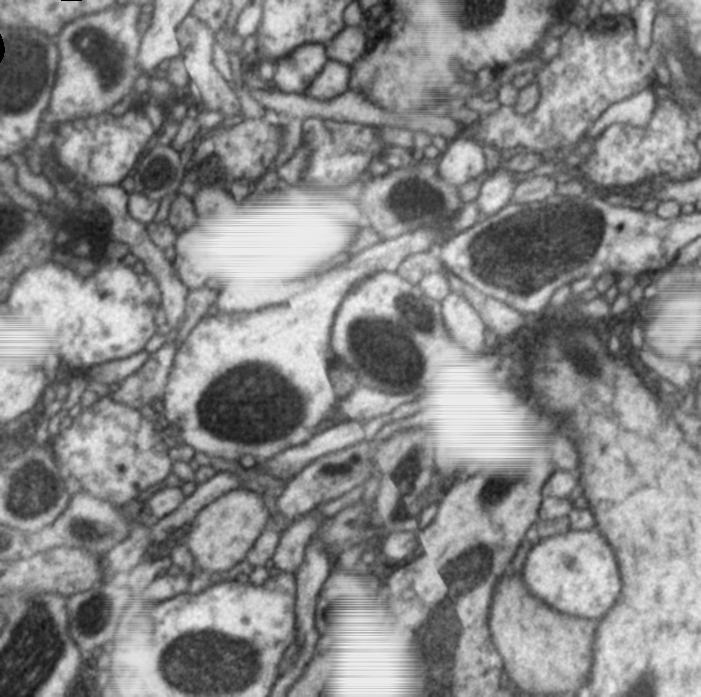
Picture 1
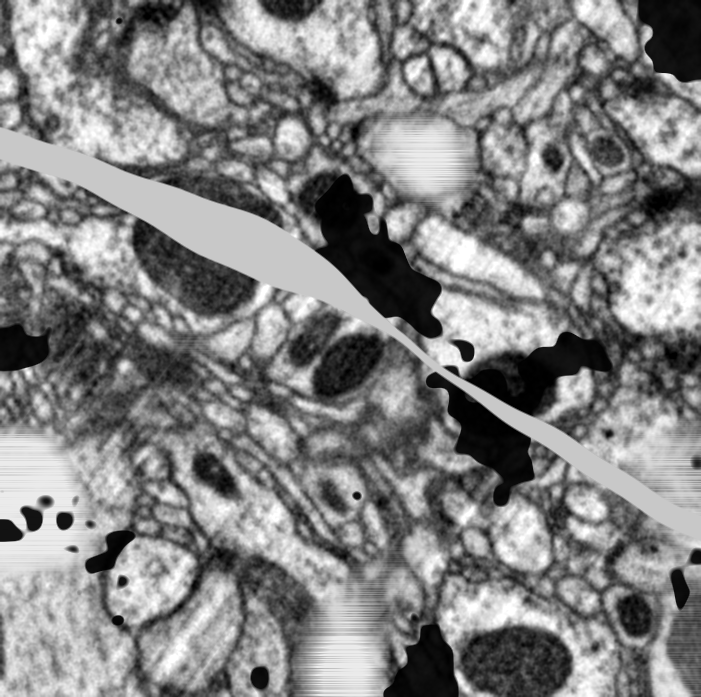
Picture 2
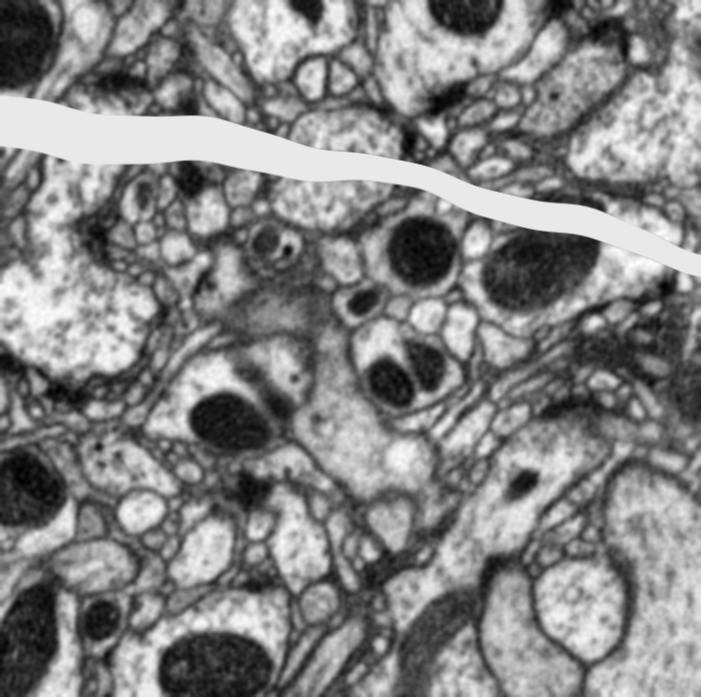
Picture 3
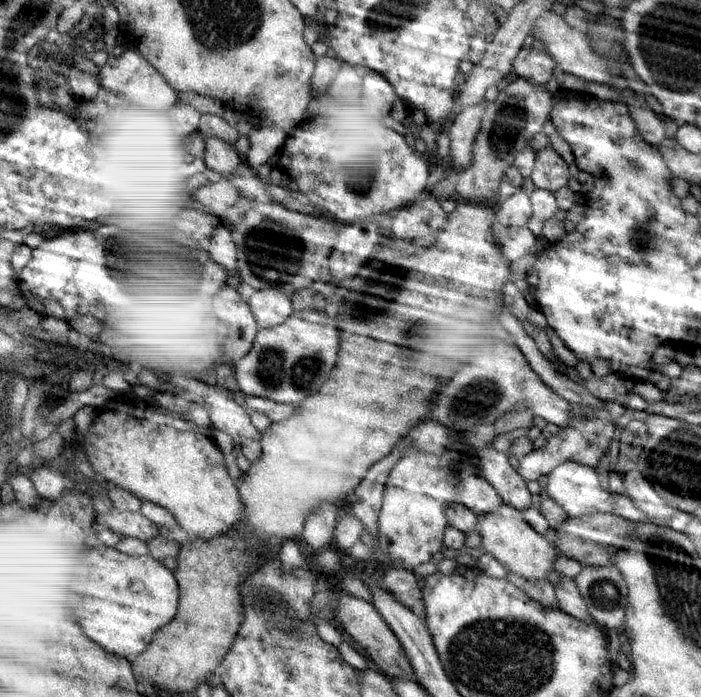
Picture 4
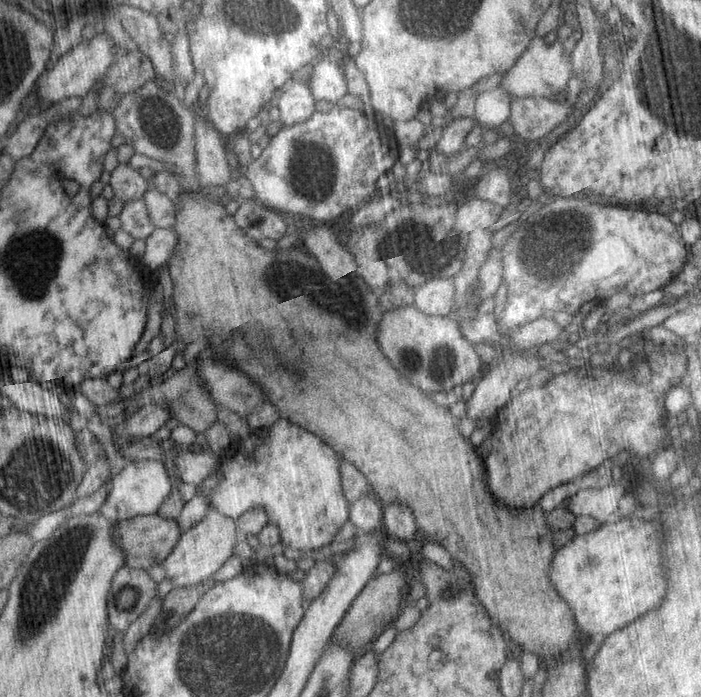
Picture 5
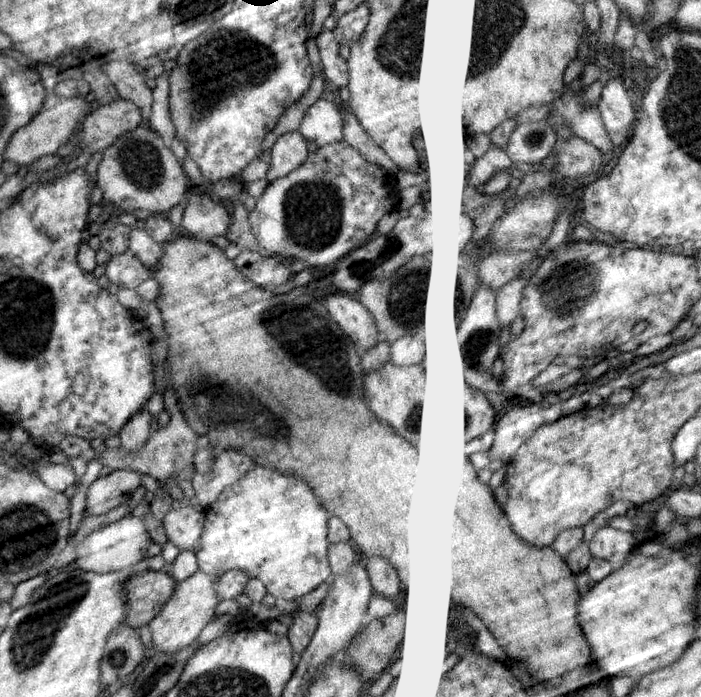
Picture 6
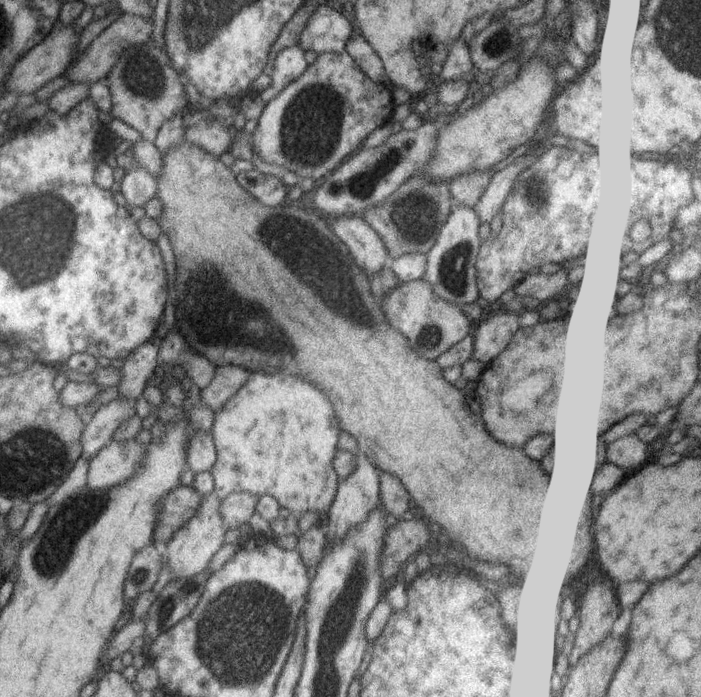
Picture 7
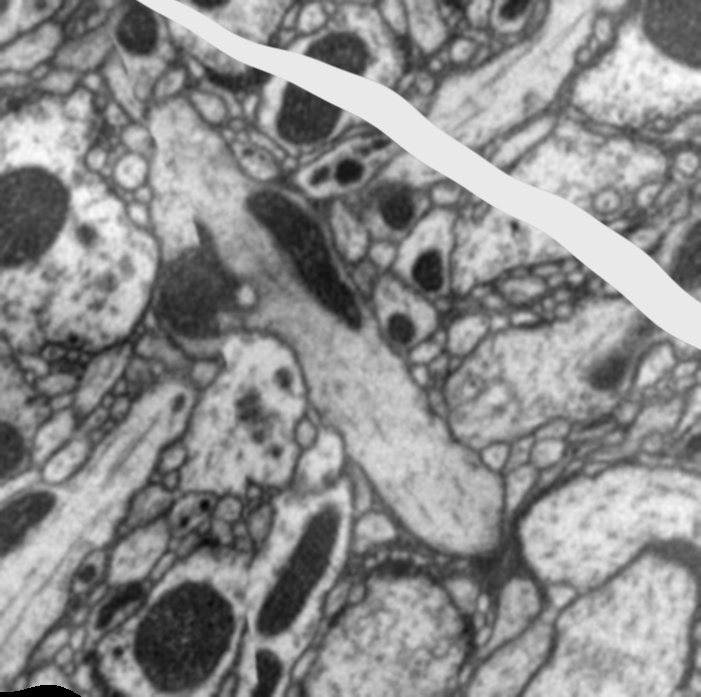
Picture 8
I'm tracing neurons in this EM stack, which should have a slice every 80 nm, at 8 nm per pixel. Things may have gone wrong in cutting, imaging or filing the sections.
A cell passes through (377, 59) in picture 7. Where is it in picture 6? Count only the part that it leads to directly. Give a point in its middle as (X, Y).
(355, 133)

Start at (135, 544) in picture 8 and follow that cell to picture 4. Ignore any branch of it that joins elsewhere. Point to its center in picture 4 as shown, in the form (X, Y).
(514, 546)

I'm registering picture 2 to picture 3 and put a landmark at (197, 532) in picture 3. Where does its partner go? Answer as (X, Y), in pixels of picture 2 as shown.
(534, 523)

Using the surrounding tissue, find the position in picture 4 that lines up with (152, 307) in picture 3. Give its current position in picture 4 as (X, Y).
(540, 275)

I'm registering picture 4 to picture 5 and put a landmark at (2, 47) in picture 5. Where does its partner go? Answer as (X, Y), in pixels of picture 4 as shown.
(668, 30)

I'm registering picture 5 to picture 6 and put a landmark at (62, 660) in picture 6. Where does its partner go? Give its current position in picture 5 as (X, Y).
(73, 599)

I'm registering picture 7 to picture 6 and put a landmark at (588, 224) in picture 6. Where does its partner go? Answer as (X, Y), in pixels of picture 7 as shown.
(552, 130)

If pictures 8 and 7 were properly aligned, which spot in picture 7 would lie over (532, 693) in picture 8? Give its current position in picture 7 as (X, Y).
(616, 690)

